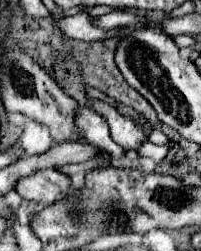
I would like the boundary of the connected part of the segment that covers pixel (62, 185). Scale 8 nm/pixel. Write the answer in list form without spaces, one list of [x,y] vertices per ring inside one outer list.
[[[36,170],[30,178],[22,178],[18,182],[16,192],[26,200],[44,200],[52,204],[58,194],[70,190],[70,178],[60,174],[58,170]]]

